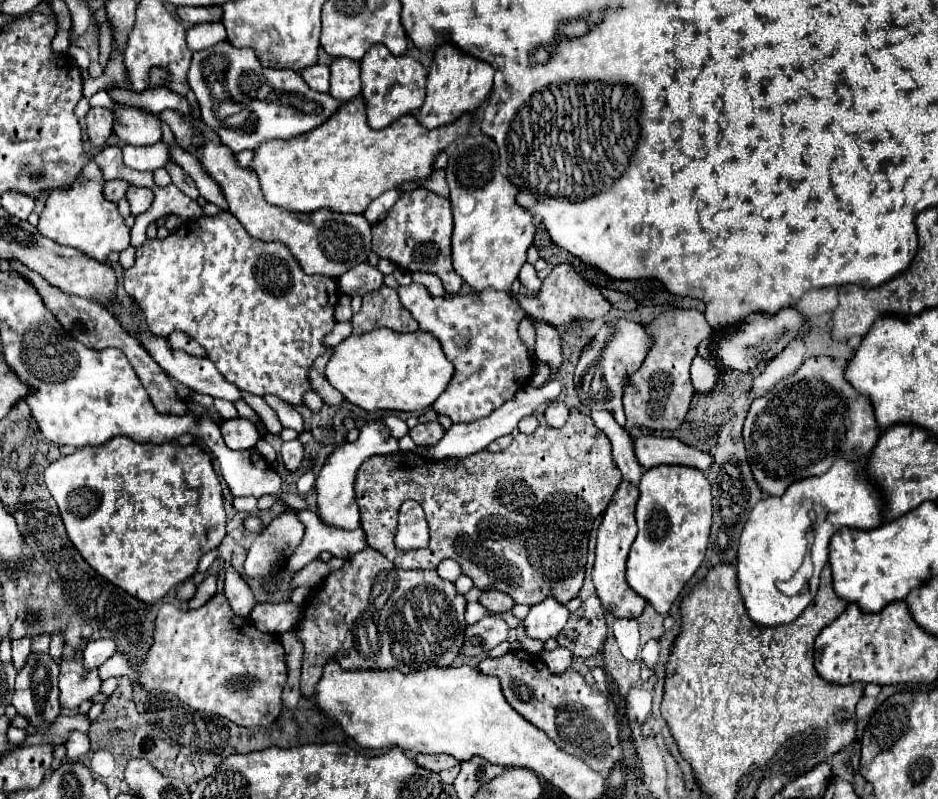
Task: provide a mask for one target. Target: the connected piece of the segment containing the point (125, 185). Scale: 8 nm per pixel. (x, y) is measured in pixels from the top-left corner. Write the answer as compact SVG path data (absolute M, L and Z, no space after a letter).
M111 179L105 183L105 189L103 189L103 195L109 199L109 201L119 201L125 197L127 189L131 187L129 181L125 179Z

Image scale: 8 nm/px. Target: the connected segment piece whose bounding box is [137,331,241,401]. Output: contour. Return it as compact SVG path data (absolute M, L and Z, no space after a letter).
M139 331L139 333L137 333L137 339L141 341L143 349L147 349L147 353L153 357L153 361L159 363L159 367L161 367L169 377L173 377L175 381L187 385L187 387L193 389L195 393L205 393L205 395L219 397L219 399L227 399L227 401L237 401L237 399L241 399L241 391L239 391L235 385L231 385L231 383L225 381L225 377L217 371L217 367L215 367L215 363L213 363L211 359L187 355L187 353L183 353L183 351L173 351L171 345L167 345L167 339L157 337L157 335L149 333L149 331Z

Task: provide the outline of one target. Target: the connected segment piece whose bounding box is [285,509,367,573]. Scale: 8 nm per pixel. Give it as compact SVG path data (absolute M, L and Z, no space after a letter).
M301 509L295 511L297 519L305 525L305 537L303 543L295 549L295 553L287 559L285 571L295 573L303 569L307 563L319 557L319 553L329 551L333 557L351 557L359 549L367 547L367 541L363 541L363 529L353 529L351 533L339 531L339 529L327 529L325 525L319 525L319 519L315 517L313 509Z

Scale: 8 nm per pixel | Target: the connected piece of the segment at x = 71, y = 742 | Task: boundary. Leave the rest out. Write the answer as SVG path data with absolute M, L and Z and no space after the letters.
M71 731L65 747L67 747L67 757L75 761L89 751L89 737L81 731Z

